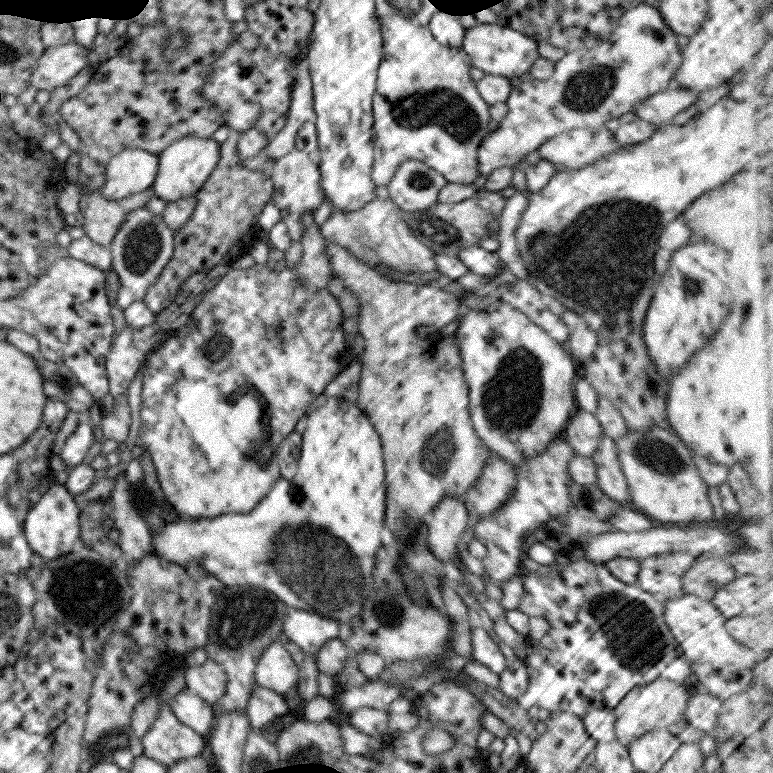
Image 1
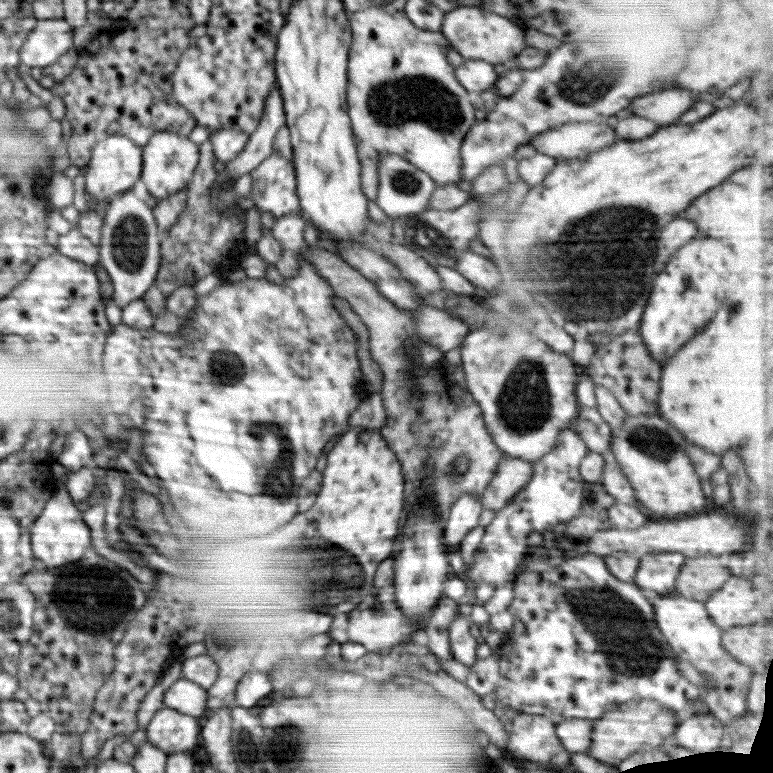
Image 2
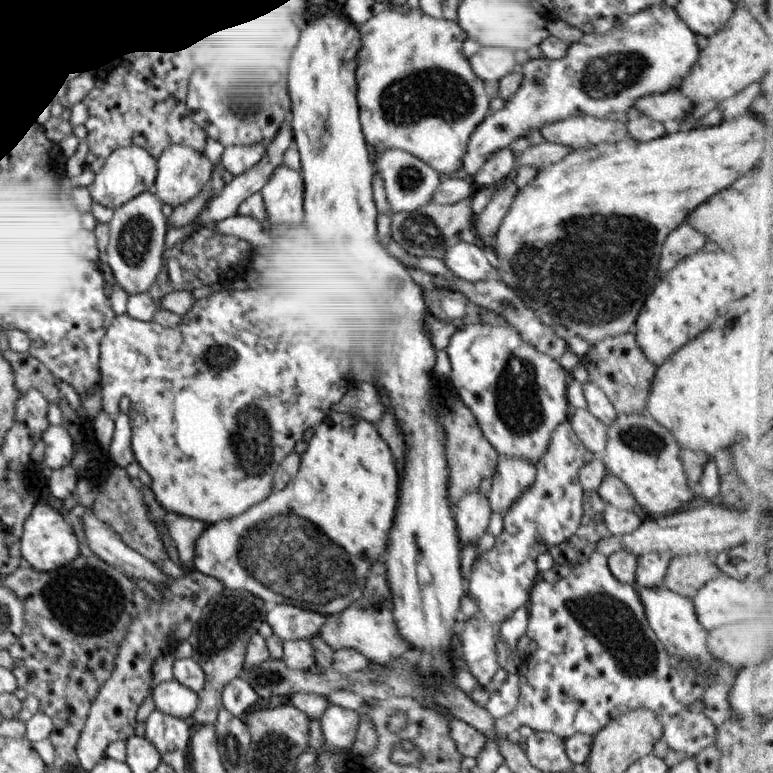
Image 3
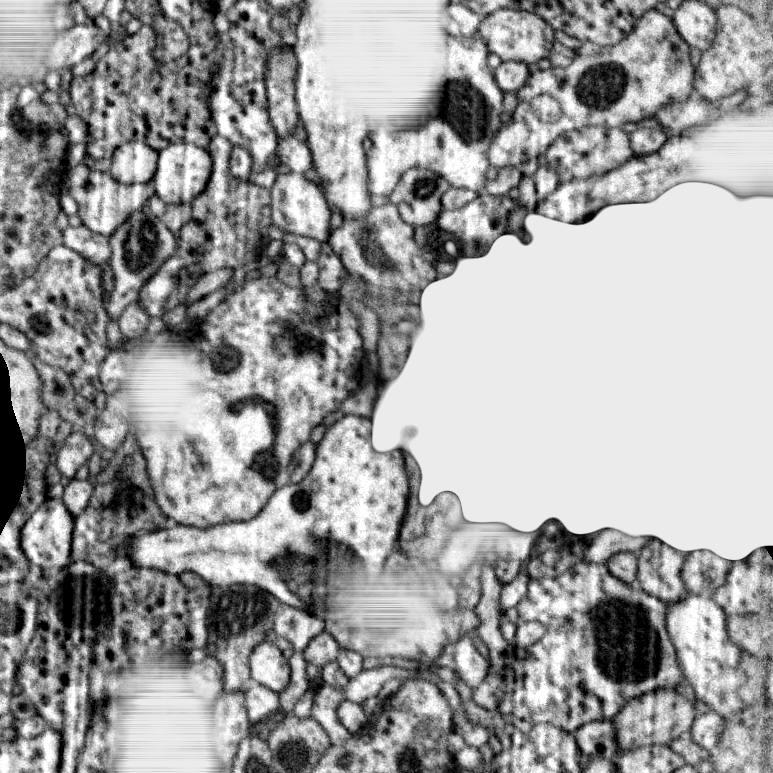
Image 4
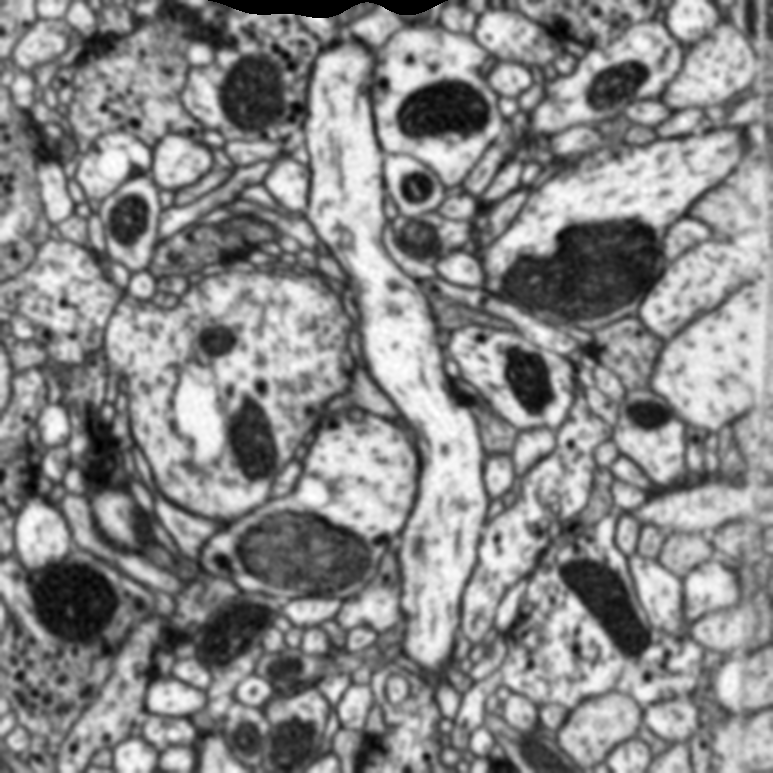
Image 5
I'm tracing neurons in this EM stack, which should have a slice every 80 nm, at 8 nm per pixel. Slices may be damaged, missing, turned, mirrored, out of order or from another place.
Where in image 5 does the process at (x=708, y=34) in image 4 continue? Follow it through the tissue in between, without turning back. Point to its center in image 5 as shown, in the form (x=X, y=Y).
(x=691, y=17)

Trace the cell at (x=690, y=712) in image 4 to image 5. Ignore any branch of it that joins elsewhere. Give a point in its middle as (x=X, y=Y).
(x=598, y=725)

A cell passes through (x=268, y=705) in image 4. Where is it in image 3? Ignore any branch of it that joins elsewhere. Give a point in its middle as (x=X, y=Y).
(x=238, y=697)

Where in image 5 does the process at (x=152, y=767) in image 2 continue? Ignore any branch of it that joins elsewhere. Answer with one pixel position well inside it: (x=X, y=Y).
(x=135, y=761)

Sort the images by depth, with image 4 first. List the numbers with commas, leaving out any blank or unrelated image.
4, 1, 2, 3, 5

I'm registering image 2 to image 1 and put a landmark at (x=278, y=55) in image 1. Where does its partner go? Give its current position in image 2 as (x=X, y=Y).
(x=244, y=60)

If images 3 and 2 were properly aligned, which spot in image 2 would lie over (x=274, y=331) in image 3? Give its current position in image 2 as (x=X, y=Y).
(x=274, y=330)

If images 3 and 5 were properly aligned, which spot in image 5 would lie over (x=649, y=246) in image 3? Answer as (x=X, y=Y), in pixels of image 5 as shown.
(x=651, y=242)

